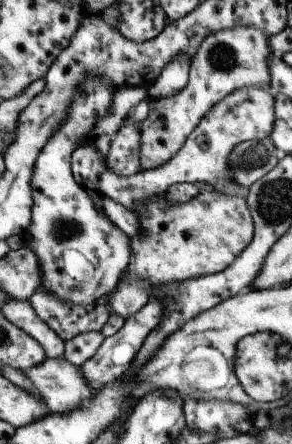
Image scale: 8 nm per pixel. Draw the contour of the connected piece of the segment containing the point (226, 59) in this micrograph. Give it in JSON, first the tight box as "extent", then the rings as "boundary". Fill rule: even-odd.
{"extent":[139,27,273,169],"boundary":[[[233,27],[205,36],[191,58],[187,85],[171,97],[152,100],[147,97],[149,109],[139,131],[140,169],[155,169],[171,159],[201,117],[231,91],[242,87],[269,88],[269,55],[273,52],[268,37],[253,27]]]}

